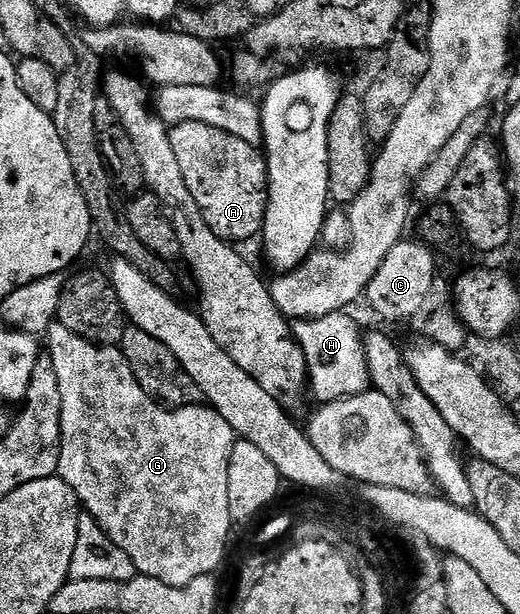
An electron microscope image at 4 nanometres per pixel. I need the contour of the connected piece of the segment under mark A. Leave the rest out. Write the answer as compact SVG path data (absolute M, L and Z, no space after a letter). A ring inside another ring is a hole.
M180 123L170 129L170 138L172 151L180 163L181 173L184 174L184 183L188 183L188 191L192 191L192 199L200 203L204 223L208 223L208 227L212 227L214 234L224 241L239 243L238 241L250 241L253 237L255 240L262 232L270 190L265 156L244 139L236 139L236 135L228 135L228 131L208 127L208 123Z

